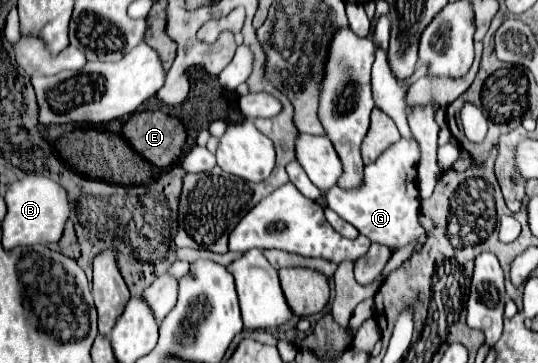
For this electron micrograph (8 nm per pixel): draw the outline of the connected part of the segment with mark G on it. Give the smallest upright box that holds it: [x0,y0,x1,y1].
[323,138,423,248]

